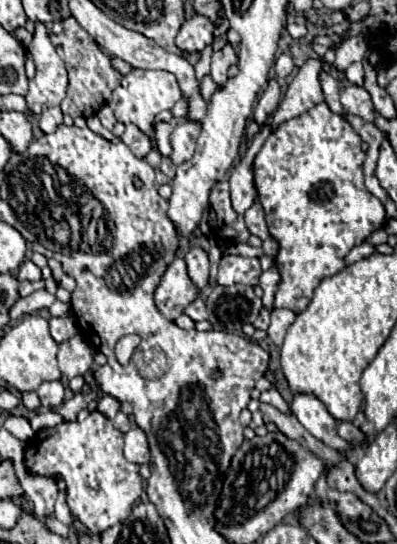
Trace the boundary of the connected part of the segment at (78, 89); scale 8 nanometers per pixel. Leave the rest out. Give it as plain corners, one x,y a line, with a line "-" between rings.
68,17
62,21
64,31
60,35
50,35
60,59
66,65
68,71
68,93
62,101
62,113
70,117
92,117
96,111
106,105
106,97
118,87
118,81
122,81
122,75
112,67
110,57
104,55
98,45
94,45
94,39
74,21
74,17

